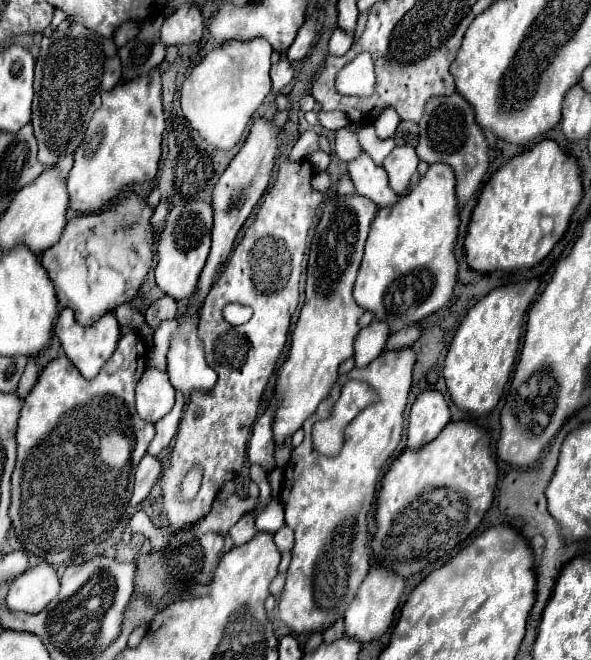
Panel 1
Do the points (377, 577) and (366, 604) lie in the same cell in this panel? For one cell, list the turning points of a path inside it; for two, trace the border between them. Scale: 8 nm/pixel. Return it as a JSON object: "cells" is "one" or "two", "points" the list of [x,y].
{"cells":"one","points":[[365,596]]}

